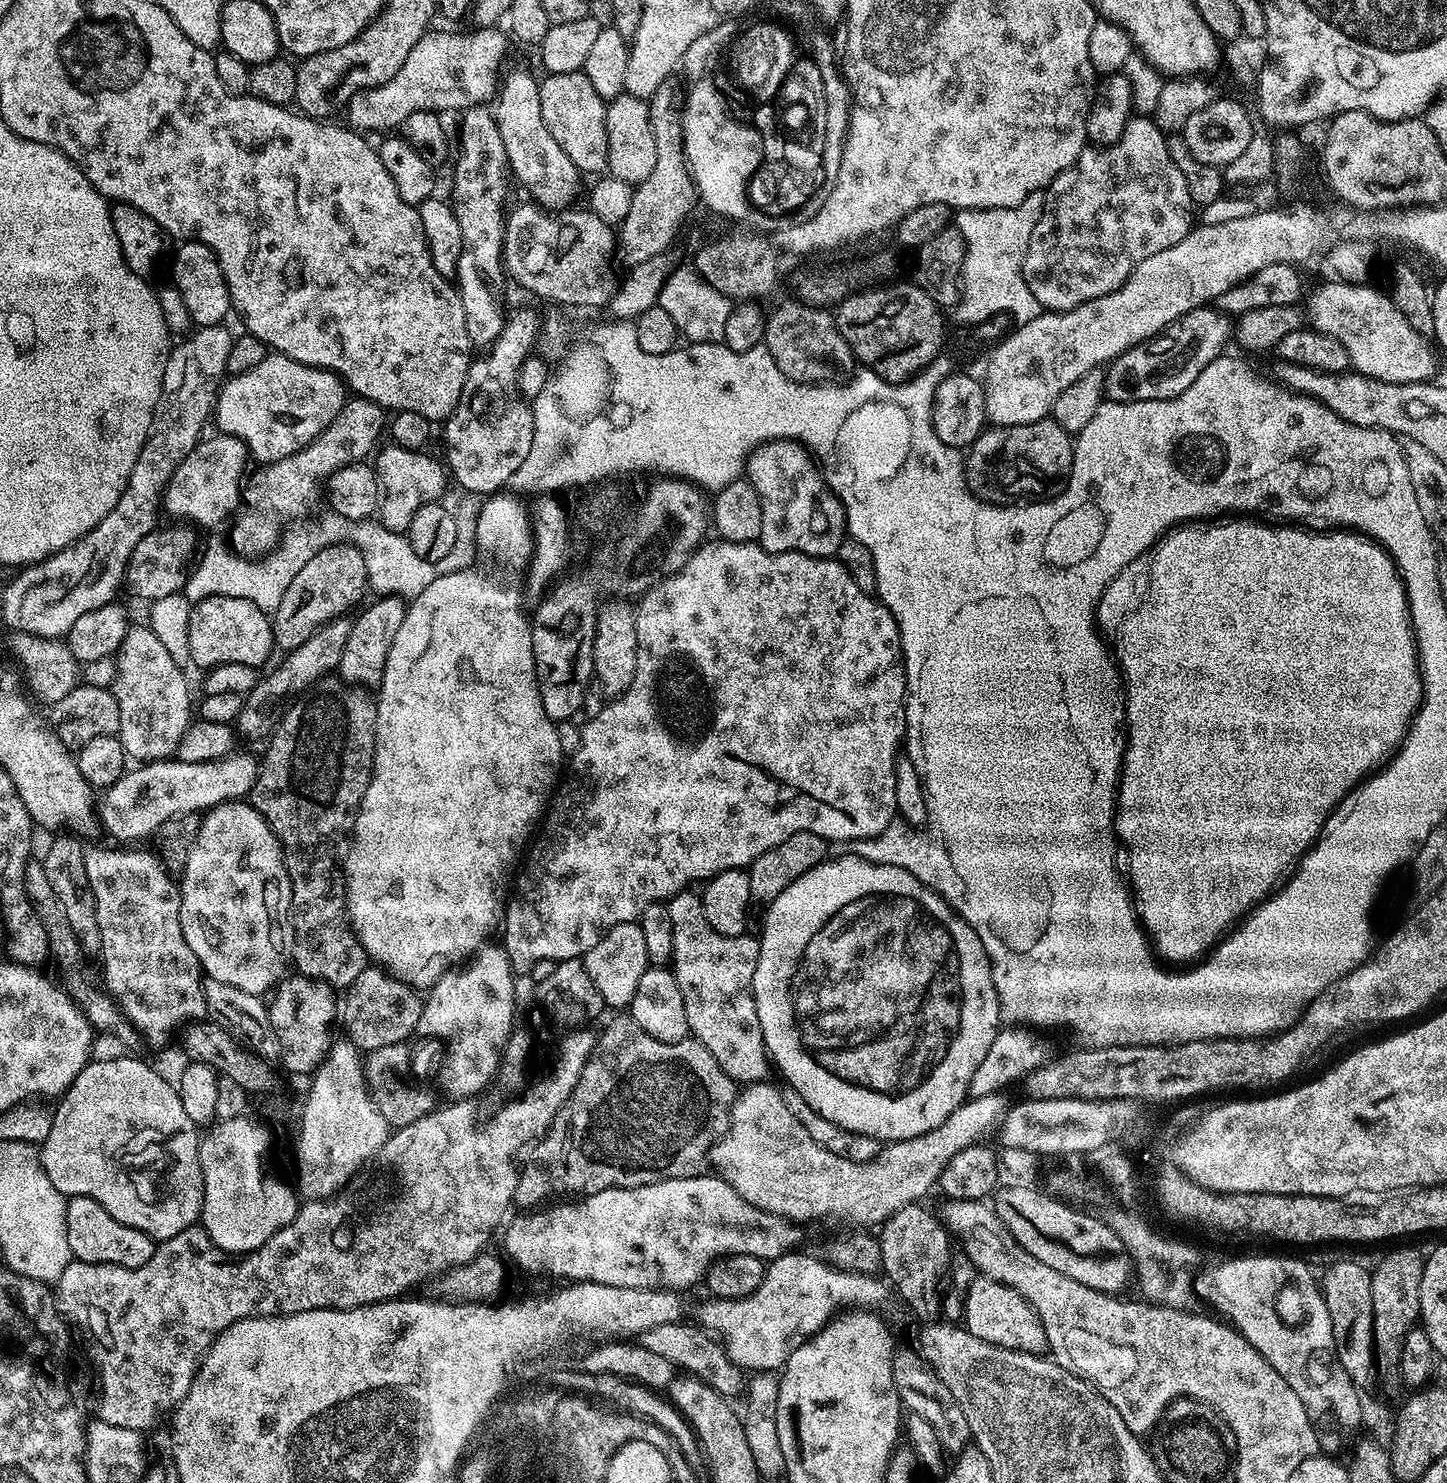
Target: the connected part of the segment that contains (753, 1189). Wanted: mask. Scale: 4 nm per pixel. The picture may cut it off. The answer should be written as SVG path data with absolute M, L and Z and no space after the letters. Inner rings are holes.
M750 1084L737 1095L728 1113L728 1129L712 1145L710 1164L761 1213L784 1216L801 1226L808 1226L811 1220L845 1220L861 1224L864 1230L883 1225L902 1206L923 1201L923 1196L937 1187L946 1162L971 1144L981 1143L984 1135L1004 1119L1006 1111L1003 1095L971 1098L933 1132L889 1143L872 1160L850 1162L822 1150L790 1114L781 1091L770 1085Z

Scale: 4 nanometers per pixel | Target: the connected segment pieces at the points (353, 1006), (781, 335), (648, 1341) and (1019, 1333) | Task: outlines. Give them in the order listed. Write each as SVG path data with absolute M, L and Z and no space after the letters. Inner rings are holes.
M365 966L343 993L338 1020L341 1025L344 1023L343 1035L358 1049L369 1053L382 1046L405 1043L407 1036L415 1033L423 1009L422 996L417 989L403 984L383 967Z
M796 298L784 300L772 312L769 311L765 319L764 347L776 364L784 364L784 372L787 373L793 371L794 361L807 352L836 356L836 360L844 360L849 365L854 360L849 344L836 328L833 313L823 307L809 306Z
M681 1322L654 1326L641 1334L638 1342L643 1348L650 1350L650 1354L658 1354L658 1358L666 1358L666 1362L670 1362L677 1369L696 1377L703 1384L709 1384L720 1396L733 1398L732 1396L738 1395L739 1397L746 1388L745 1373L728 1357L724 1345L711 1332L695 1323L692 1324Z
M977 1275L965 1294L962 1324L970 1334L974 1334L974 1338L982 1338L982 1342L990 1342L994 1346L1036 1356L1044 1356L1048 1352L1046 1330L1028 1300L1022 1298L1018 1290L984 1275Z

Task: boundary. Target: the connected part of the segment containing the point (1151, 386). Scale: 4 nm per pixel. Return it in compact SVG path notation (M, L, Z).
M1215 306L1190 310L1158 335L1136 344L1107 365L1104 378L1107 399L1146 402L1174 398L1182 394L1182 390L1186 390L1186 386L1190 386L1190 382L1194 382L1210 362L1220 357L1233 336L1234 320L1228 313Z

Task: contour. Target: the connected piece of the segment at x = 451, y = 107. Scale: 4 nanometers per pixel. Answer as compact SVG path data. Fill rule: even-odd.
M499 27L479 28L470 36L435 30L425 32L414 50L406 54L402 70L398 70L390 82L382 82L382 86L366 88L352 96L346 105L347 123L364 134L388 134L403 126L406 118L418 114L418 110L459 113L465 108L487 105L502 83L500 67L504 64L504 47L509 37L500 31Z

